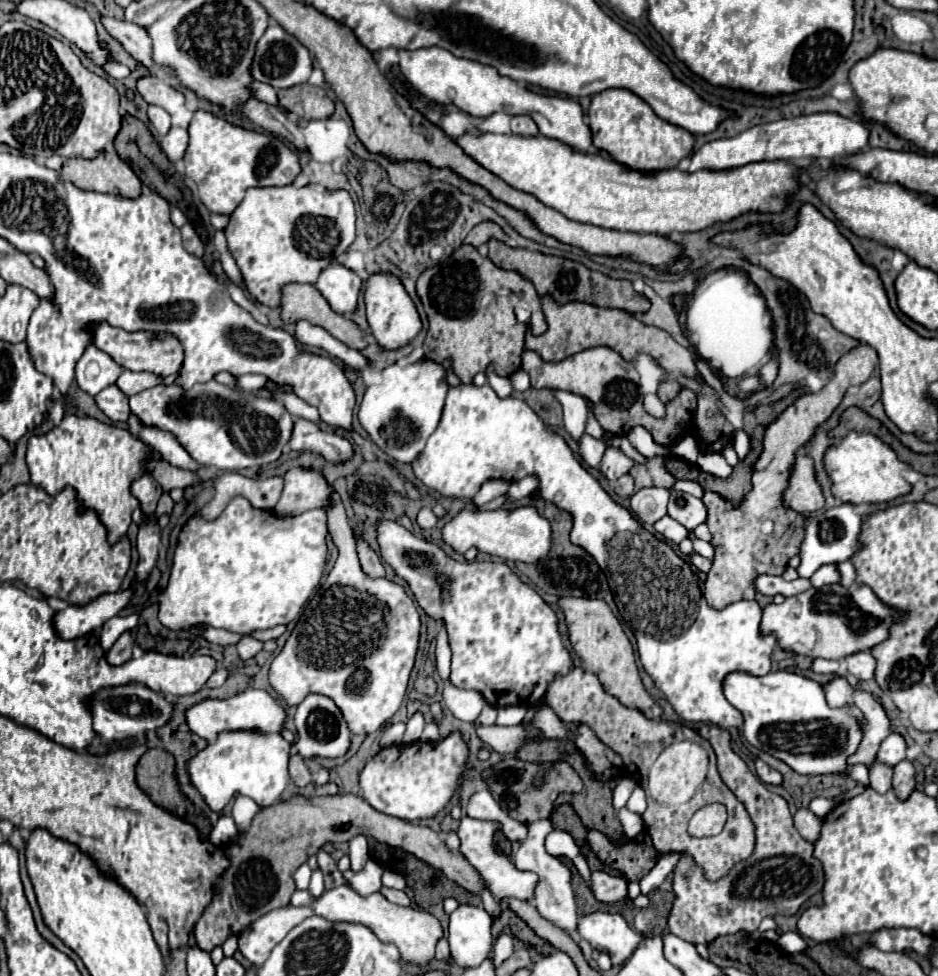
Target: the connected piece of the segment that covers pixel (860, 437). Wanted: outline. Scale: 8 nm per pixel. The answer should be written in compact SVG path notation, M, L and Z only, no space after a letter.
M849 433L845 439L837 441L829 447L825 455L825 467L833 481L833 495L839 497L843 503L889 503L897 497L903 497L911 491L911 483L903 477L905 469L911 469L907 463L899 461L895 451L885 445L873 433Z

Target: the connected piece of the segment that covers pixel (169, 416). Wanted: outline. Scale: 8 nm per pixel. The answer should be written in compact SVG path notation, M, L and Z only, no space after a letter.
M217 381L197 383L197 387L191 387L189 391L177 385L157 385L153 389L147 389L129 397L129 407L131 407L131 413L143 425L169 431L197 463L213 465L219 471L237 471L247 467L257 469L261 465L277 461L293 429L293 417L285 411L285 407L277 399L261 397L257 393L247 393L241 389L231 389Z

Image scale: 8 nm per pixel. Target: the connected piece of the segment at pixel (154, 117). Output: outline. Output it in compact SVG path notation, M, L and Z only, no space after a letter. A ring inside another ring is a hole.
M149 105L147 115L149 115L149 121L153 123L153 127L157 129L157 133L165 135L165 133L169 131L169 127L171 127L171 117L169 117L169 113L167 113L163 107Z

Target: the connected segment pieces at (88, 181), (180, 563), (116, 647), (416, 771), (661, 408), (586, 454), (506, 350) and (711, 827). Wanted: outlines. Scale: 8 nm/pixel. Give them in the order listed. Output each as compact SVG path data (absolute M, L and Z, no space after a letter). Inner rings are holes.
M107 149L97 159L67 159L61 171L65 181L71 181L83 191L113 193L129 199L137 199L143 193L143 183L135 171L115 153Z
M245 497L231 500L217 519L203 519L195 513L181 529L173 555L167 587L157 587L151 603L159 605L159 621L173 631L191 631L203 627L251 633L281 623L291 623L309 595L319 585L327 565L327 515L323 509L311 509L301 515L275 515L269 509L253 507Z
M125 631L125 633L113 643L113 647L107 651L107 661L113 663L113 665L121 665L121 663L129 661L131 655L133 655L133 645L135 645L135 643L133 643L131 631Z
M459 731L439 741L415 741L411 745L391 745L365 761L359 773L361 797L377 811L405 821L421 821L439 815L465 779L469 767L469 747Z
M645 395L645 409L653 415L653 417L665 417L665 403L657 397L657 395Z
M583 435L581 441L579 441L579 447L581 447L581 457L585 459L585 463L597 469L607 445L603 441L599 441L599 439L593 439L589 435Z
M461 245L445 263L439 263L431 269L425 269L417 279L417 295L423 303L423 309L429 319L429 331L423 343L427 359L447 361L453 373L469 383L475 373L485 371L489 363L495 363L499 375L509 377L521 367L521 355L525 351L525 325L513 321L513 325L493 323L487 319L475 319L481 299L489 293L507 289L523 297L531 305L531 333L543 335L547 331L547 321L541 311L541 297L537 295L531 281L523 279L517 271L505 271L495 267L487 257L481 257L479 251L471 245Z
M703 807L693 815L689 821L689 835L691 837L709 837L721 833L725 823L725 811L715 807Z

